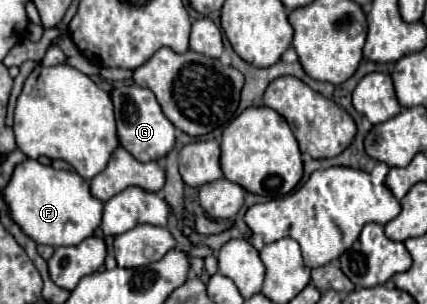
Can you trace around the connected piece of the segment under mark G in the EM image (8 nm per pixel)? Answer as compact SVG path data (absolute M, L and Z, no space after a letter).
M119 86L111 92L117 120L119 144L129 150L139 162L153 162L165 158L175 144L175 126L165 118L155 94L143 86Z

